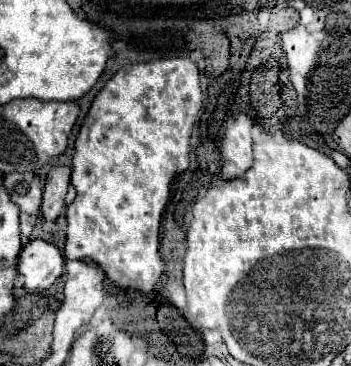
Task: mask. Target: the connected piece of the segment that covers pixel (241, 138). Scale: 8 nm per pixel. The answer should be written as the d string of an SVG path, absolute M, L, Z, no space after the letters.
M240 112L232 126L226 128L222 140L224 178L242 176L252 166L252 126L254 120L246 112Z

